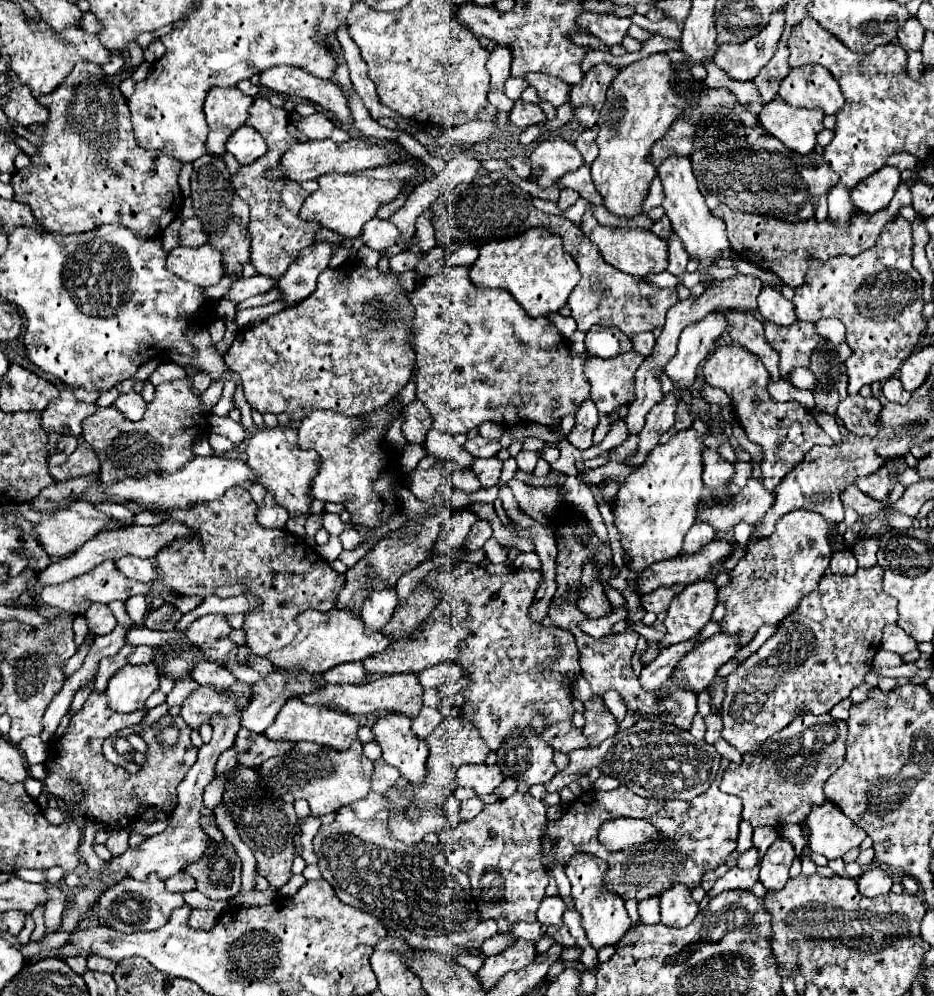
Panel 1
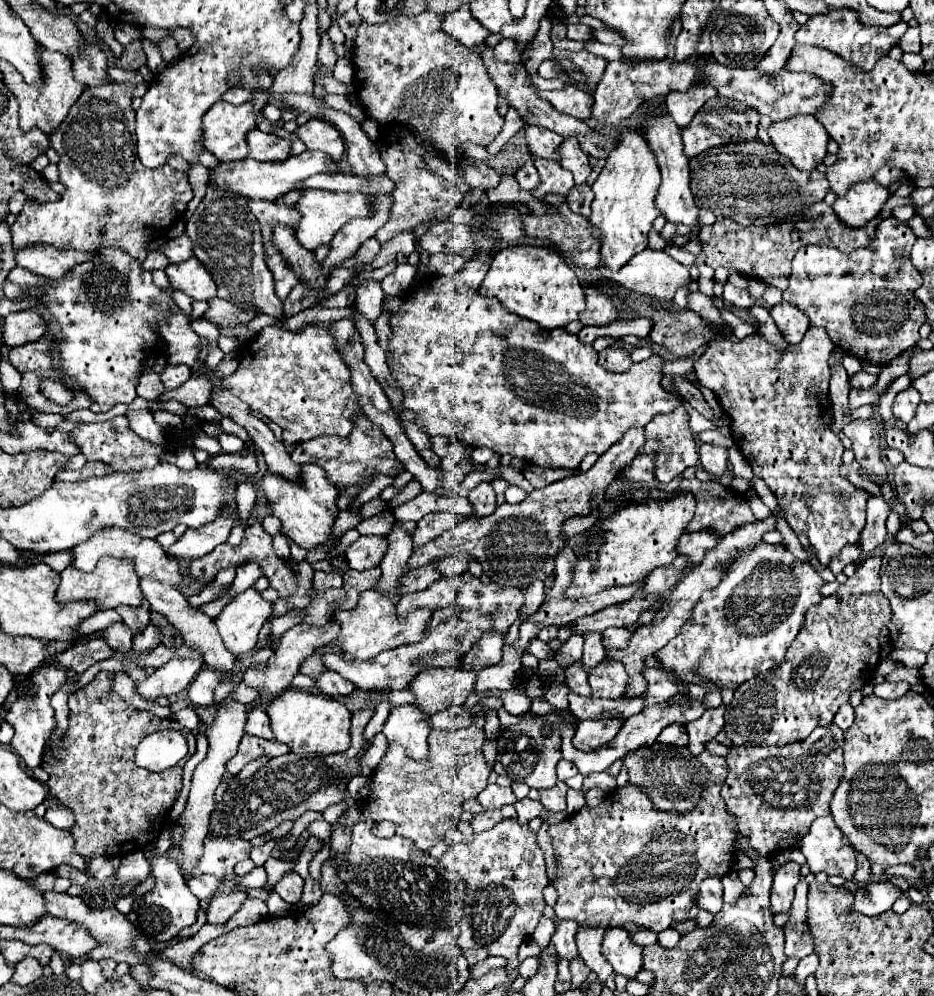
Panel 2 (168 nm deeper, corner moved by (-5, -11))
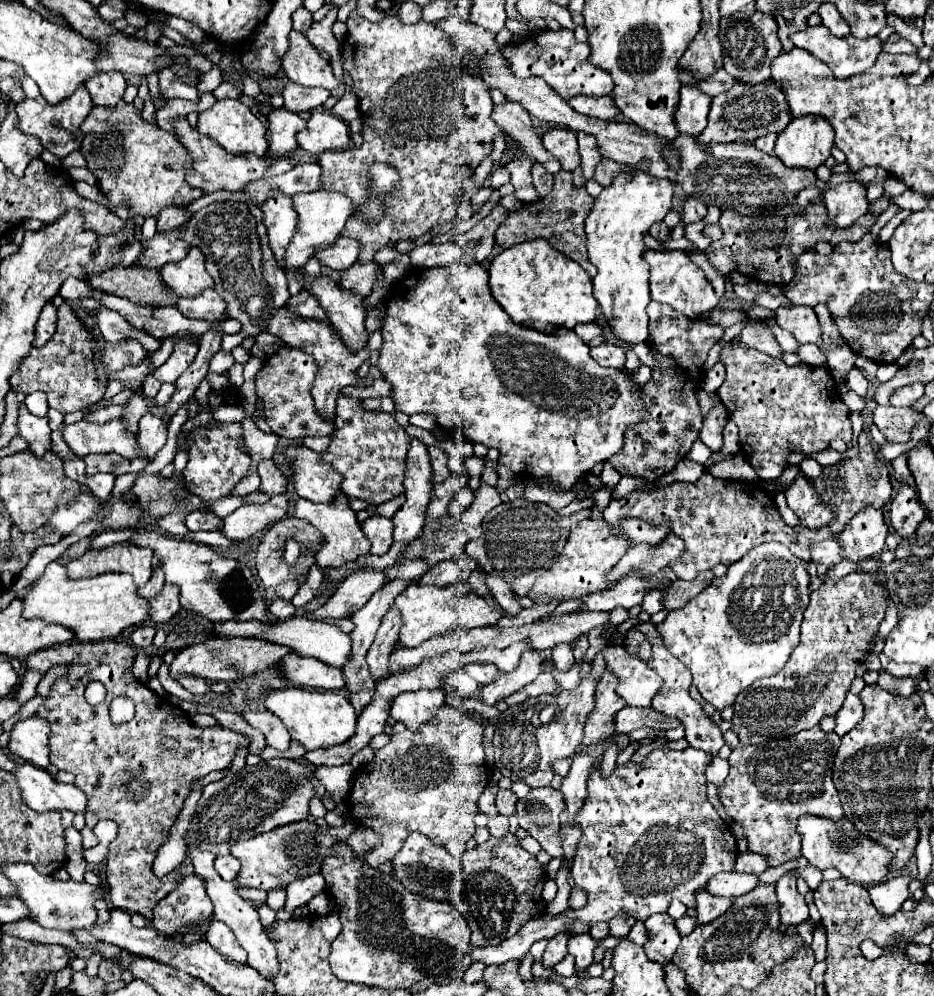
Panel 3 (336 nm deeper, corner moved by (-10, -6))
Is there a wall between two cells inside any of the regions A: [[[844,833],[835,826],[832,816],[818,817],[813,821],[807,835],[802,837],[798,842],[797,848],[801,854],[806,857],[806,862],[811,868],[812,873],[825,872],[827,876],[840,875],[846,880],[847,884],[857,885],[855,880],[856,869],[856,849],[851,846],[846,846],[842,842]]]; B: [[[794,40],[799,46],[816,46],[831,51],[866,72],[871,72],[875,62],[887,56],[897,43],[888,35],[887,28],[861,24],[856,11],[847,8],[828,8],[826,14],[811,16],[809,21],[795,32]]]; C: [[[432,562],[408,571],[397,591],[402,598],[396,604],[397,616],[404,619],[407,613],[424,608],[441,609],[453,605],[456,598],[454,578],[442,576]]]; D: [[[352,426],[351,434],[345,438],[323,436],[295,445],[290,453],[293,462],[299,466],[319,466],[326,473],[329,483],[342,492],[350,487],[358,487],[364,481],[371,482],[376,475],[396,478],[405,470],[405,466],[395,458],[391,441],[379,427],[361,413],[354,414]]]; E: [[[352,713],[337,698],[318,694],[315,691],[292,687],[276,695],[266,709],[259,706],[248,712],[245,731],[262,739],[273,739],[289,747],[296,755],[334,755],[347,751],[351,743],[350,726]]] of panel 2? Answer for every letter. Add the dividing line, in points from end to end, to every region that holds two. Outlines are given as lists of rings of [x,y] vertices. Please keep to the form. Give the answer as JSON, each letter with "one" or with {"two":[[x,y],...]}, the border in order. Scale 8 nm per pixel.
{"A":"one","B":"one","C":{"two":[[441,575],[425,588],[402,595]]},"D":"one","E":{"two":[[264,710],[268,716],[269,726],[274,737]]}}

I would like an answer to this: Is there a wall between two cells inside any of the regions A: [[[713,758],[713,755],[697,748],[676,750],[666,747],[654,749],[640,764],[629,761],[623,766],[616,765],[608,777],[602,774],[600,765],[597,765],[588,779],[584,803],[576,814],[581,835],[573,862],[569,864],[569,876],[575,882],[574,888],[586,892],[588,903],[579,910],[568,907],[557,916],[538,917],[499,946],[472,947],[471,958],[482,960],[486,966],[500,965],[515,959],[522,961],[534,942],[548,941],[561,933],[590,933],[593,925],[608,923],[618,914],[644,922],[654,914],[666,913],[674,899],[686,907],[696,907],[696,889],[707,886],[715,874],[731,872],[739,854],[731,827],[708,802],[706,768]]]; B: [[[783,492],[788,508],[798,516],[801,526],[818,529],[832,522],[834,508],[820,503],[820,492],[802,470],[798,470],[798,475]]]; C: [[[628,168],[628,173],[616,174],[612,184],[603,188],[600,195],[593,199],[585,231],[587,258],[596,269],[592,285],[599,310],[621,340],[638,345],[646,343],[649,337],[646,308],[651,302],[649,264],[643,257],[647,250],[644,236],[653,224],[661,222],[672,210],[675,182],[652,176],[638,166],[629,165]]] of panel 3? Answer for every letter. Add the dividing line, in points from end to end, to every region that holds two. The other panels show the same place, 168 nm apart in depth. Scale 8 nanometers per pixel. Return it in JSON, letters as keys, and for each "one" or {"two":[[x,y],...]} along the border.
{"A":"one","B":"one","C":"one"}

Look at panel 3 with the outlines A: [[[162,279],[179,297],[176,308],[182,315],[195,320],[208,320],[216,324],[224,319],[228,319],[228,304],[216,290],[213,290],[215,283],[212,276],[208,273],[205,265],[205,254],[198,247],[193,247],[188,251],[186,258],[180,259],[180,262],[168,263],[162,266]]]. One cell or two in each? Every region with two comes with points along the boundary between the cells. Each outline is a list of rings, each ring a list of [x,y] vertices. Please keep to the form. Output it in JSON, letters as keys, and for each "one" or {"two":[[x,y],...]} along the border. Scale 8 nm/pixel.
{"A":{"two":[[212,289],[207,288],[202,293],[190,297],[179,297]]}}

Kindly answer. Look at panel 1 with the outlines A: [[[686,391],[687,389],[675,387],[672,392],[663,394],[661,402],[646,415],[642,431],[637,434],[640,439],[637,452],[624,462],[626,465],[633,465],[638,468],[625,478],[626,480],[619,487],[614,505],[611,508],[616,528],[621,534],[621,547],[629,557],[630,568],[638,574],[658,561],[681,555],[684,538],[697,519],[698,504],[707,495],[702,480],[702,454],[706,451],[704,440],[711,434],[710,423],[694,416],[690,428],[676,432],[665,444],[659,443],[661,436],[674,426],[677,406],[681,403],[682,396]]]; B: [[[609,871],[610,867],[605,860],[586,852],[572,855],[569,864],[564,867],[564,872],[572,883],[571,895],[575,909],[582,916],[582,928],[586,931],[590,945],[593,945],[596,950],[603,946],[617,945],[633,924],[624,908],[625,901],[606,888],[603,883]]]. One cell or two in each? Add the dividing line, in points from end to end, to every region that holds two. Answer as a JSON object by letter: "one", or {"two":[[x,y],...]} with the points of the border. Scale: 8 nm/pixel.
{"A":{"two":[[658,442],[646,455],[640,467]]},"B":"one"}

